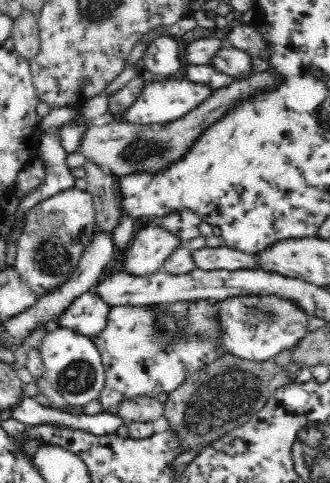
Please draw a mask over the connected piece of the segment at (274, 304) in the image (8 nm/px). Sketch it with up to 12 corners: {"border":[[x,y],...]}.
{"border":[[245,295],[220,302],[221,344],[268,361],[307,334],[292,300]]}

